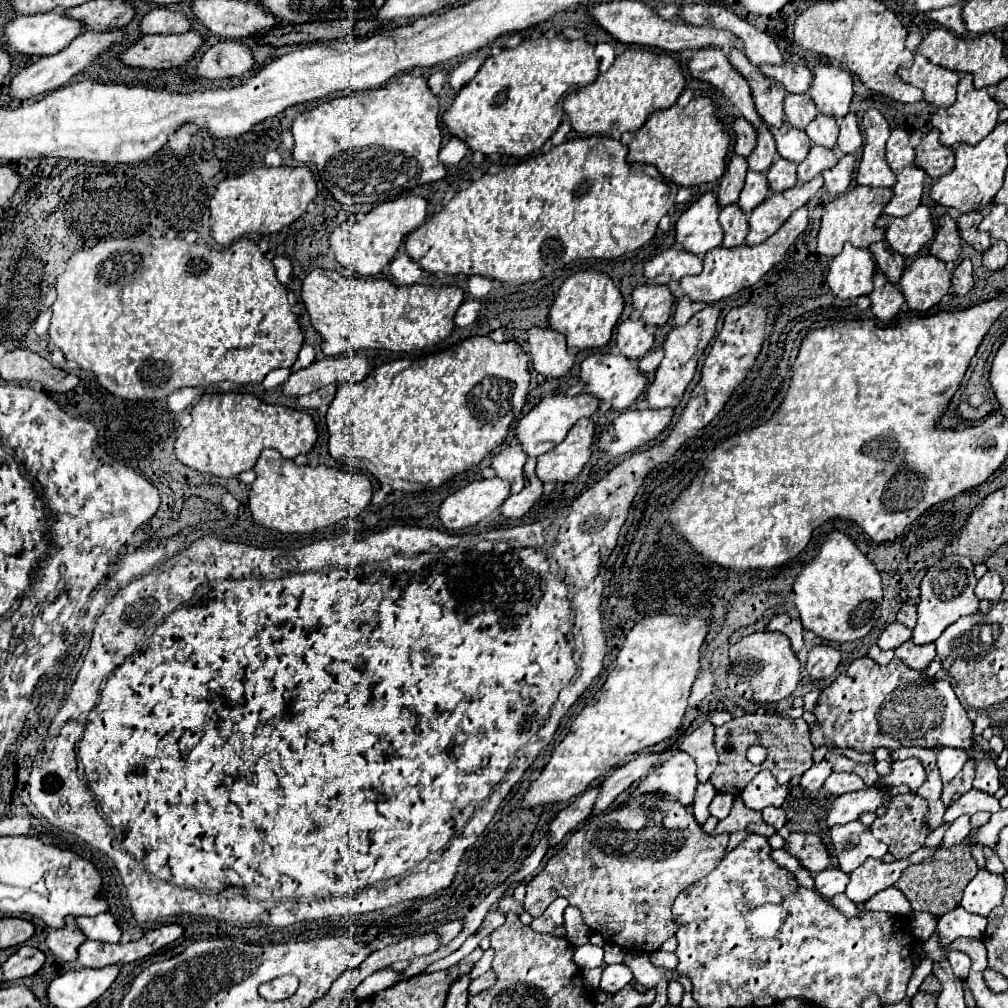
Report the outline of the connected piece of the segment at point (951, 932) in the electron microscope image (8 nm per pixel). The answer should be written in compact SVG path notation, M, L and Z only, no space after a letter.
M956 907L954 911L950 911L948 915L940 917L940 923L936 927L942 943L950 943L956 937L982 937L984 927L986 927L986 917L982 915L974 915L964 911L962 907Z

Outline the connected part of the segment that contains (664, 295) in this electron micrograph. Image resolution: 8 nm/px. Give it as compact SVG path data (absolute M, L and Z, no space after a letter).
M642 285L632 293L634 309L640 313L640 319L648 327L666 325L672 311L672 293L666 285Z

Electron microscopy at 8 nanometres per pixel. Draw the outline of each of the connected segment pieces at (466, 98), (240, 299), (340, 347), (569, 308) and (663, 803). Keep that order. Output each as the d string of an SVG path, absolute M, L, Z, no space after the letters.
M538 37L538 39L526 39L514 49L502 49L498 55L492 55L486 59L486 63L480 67L476 77L464 85L452 107L444 113L442 121L450 129L454 137L460 137L472 151L482 151L484 155L492 153L504 153L504 155L516 155L526 157L532 151L538 151L558 129L564 109L562 101L566 93L584 87L592 83L598 77L598 59L594 57L594 45L582 39L566 39L566 37Z
M140 235L140 237L130 237L130 239L110 239L106 245L98 243L92 249L82 249L74 253L68 263L64 273L56 281L56 301L52 305L52 325L50 325L50 339L58 349L64 351L66 359L74 361L80 369L90 369L98 377L100 385L108 389L112 395L120 399L130 399L130 401L152 401L152 399L162 399L168 397L172 391L180 387L208 387L216 381L232 381L232 383L260 383L270 371L280 369L280 367L292 367L298 351L304 343L304 335L298 325L298 317L292 311L292 305L288 303L288 291L280 281L276 279L276 269L272 261L260 253L260 247L252 239L238 239L226 249L212 249L208 245L198 245L198 243L186 243L184 239L166 239L166 237L150 237L150 235Z
M314 269L302 281L302 299L314 329L322 335L322 351L325 355L355 355L367 349L388 349L396 353L408 353L424 347L432 347L444 341L454 329L454 315L464 301L460 287L432 287L432 285L394 285L382 277L354 277L348 279L338 271Z
M578 271L574 275L570 275L552 307L550 307L550 327L562 335L566 335L568 347L576 347L576 349L598 349L604 347L610 337L612 331L622 315L624 309L624 297L622 293L614 287L612 279L606 273L598 273L598 271Z
M636 795L608 813L590 817L578 825L566 845L550 855L542 871L526 883L524 909L532 917L540 917L556 895L566 897L572 907L580 909L586 925L594 933L602 933L608 943L616 943L626 951L652 953L652 949L658 949L676 933L676 925L672 921L672 903L676 895L720 865L726 857L728 837L730 835L724 833L704 833L690 807L676 803L676 799L664 799L664 795Z

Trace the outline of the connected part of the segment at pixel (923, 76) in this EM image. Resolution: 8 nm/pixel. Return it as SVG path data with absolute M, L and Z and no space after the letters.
M920 53L914 55L912 67L900 67L900 71L896 73L906 83L920 87L924 91L924 99L930 103L946 107L946 105L952 105L956 99L956 87L958 87L960 75L956 71L928 63L928 59L924 59Z

